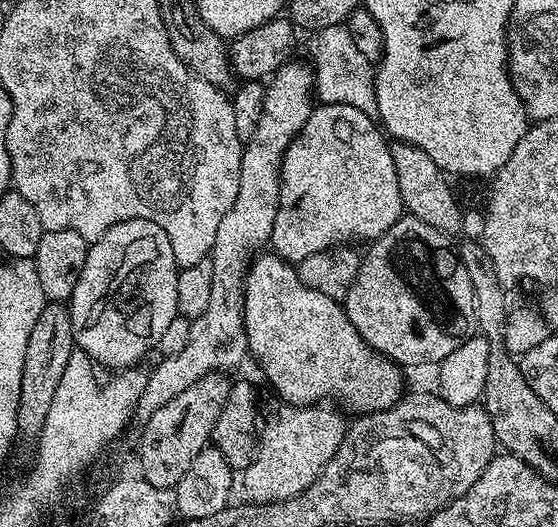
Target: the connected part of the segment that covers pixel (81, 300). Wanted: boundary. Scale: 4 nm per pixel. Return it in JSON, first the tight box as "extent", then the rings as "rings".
{"extent":[68,217,179,371],"rings":[[[135,217],[115,222],[87,248],[84,268],[68,302],[75,346],[84,350],[95,364],[112,371],[137,366],[150,349],[159,346],[166,328],[179,314],[176,303],[178,270],[172,243],[158,223]]]}

